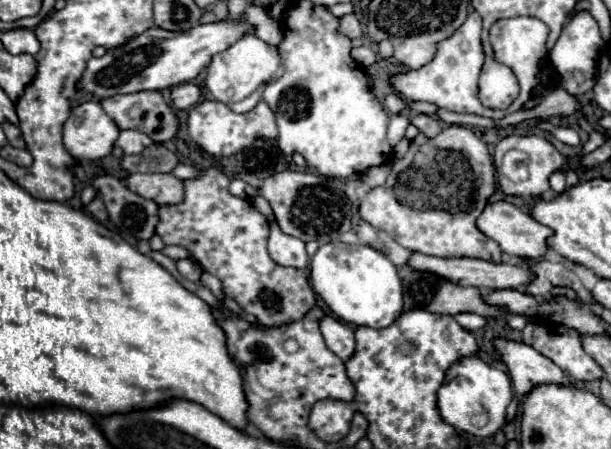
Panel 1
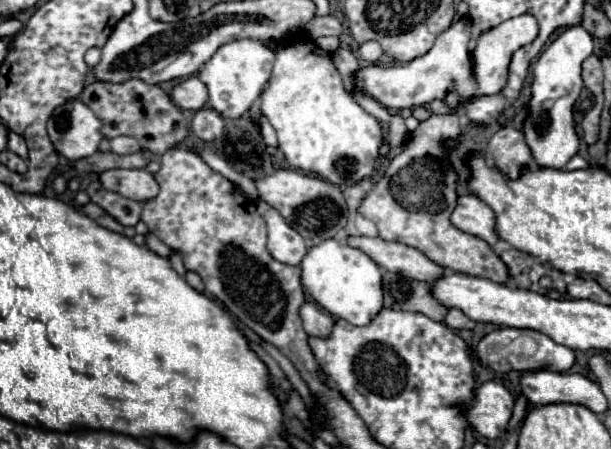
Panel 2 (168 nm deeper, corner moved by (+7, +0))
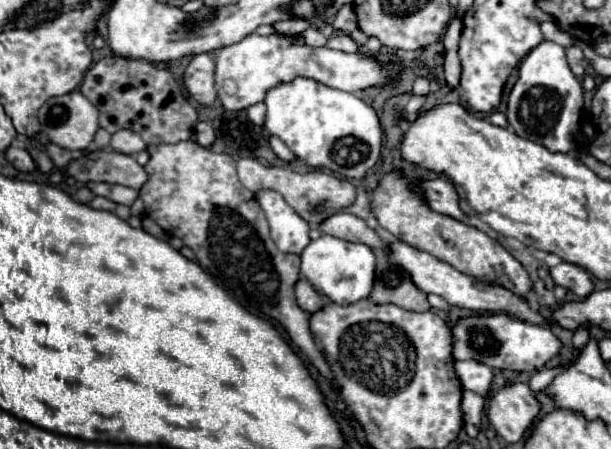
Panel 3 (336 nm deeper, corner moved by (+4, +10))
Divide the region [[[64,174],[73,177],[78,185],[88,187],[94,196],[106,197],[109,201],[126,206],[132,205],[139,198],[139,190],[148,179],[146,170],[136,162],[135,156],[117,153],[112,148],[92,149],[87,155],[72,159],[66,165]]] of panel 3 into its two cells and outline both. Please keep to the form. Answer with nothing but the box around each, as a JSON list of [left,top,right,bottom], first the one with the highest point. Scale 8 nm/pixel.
[[64,148,148,190],[88,182,139,205]]

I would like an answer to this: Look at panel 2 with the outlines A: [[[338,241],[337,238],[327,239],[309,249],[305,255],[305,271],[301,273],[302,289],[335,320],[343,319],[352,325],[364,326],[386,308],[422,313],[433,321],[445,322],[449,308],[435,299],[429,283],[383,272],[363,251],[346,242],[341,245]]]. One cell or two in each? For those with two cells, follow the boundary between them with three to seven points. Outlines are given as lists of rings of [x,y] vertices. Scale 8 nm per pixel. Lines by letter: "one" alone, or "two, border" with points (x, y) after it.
A: two, border (383, 272), (381, 274), (381, 285), (384, 307)

